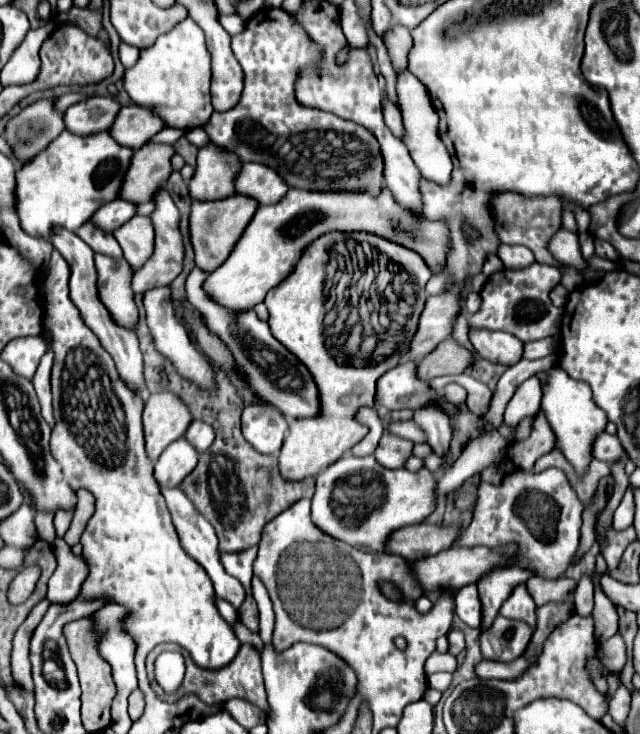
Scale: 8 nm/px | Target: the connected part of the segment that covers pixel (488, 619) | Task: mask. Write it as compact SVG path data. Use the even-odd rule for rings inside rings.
M496 567L496 571L488 571L488 575L480 579L480 583L476 583L482 599L482 615L484 615L482 629L494 621L500 605L512 593L512 587L516 587L516 583L524 583L532 575L534 575L532 571L518 569L518 567L508 567L508 571Z

